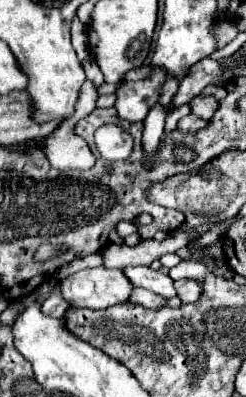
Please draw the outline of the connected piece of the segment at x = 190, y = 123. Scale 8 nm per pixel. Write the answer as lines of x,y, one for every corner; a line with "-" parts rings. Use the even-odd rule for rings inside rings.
189,113
189,115
185,115
185,117
179,121
177,127
179,127
181,131
185,131
185,133
191,133
191,131
203,129
203,125
207,125
207,121
199,119
195,113

